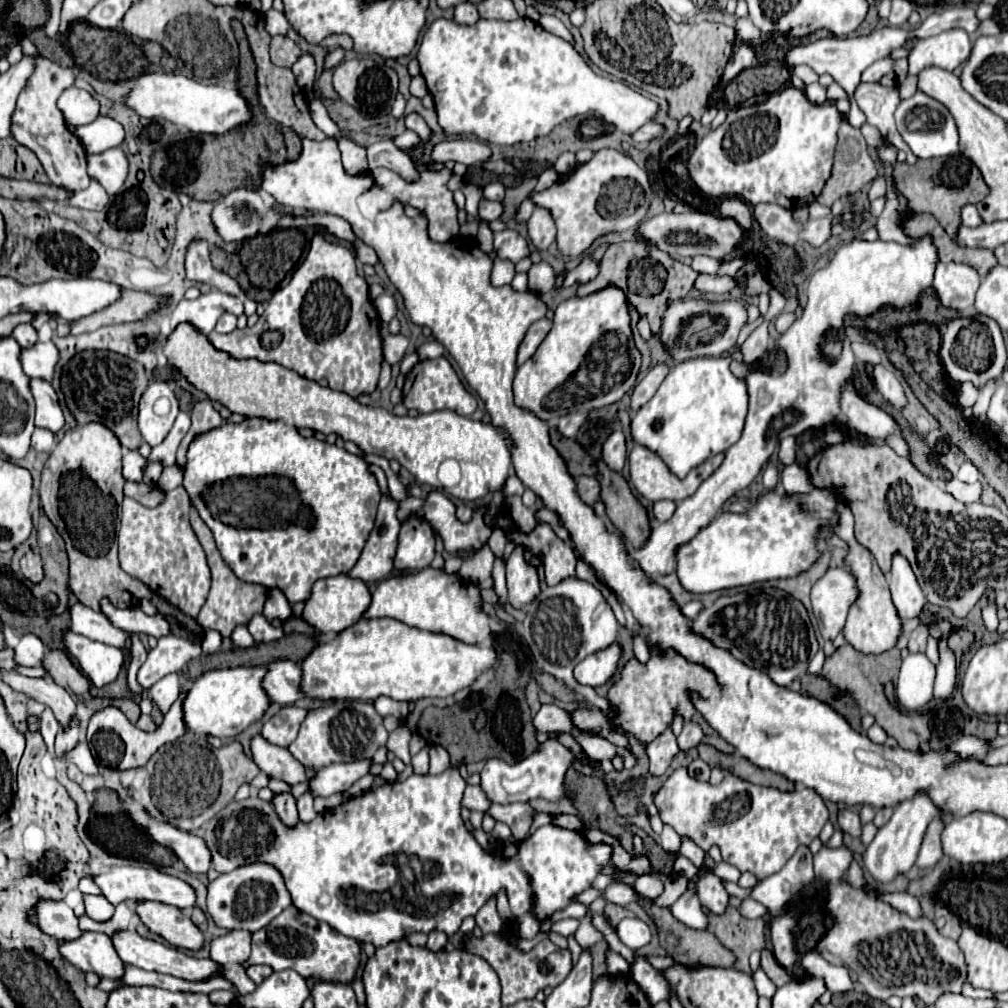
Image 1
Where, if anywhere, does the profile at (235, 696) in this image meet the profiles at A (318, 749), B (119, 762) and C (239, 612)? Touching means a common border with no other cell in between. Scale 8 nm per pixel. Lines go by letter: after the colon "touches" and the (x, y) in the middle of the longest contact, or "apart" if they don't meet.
A: apart
B: touches (182, 710)
C: apart

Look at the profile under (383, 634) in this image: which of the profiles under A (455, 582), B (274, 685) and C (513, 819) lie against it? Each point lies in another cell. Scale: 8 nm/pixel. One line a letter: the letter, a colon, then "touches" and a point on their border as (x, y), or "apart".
A: touches (424, 629)
B: touches (302, 680)
C: apart

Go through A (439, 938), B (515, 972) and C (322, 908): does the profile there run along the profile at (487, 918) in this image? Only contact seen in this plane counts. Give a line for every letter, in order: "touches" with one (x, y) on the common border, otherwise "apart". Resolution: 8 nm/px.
A: apart
B: touches (494, 934)
C: touches (484, 904)

